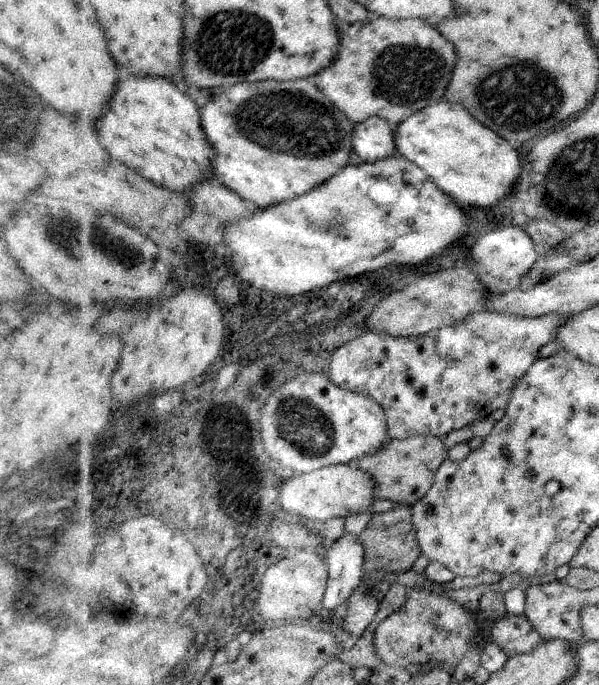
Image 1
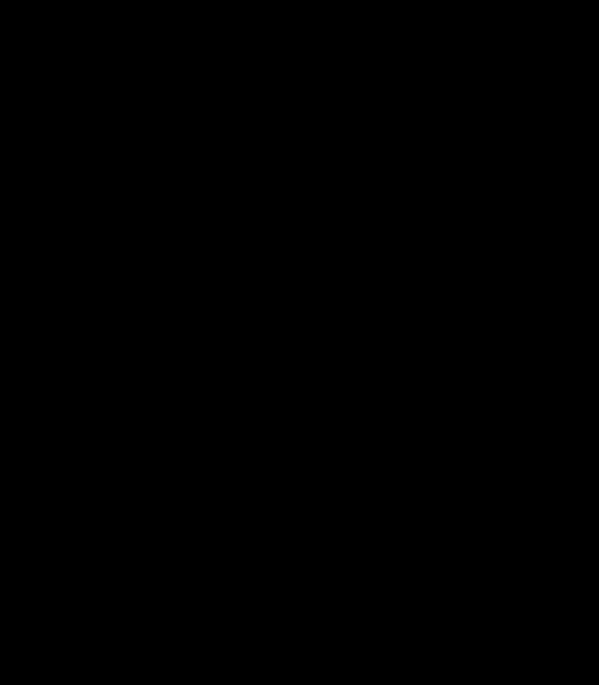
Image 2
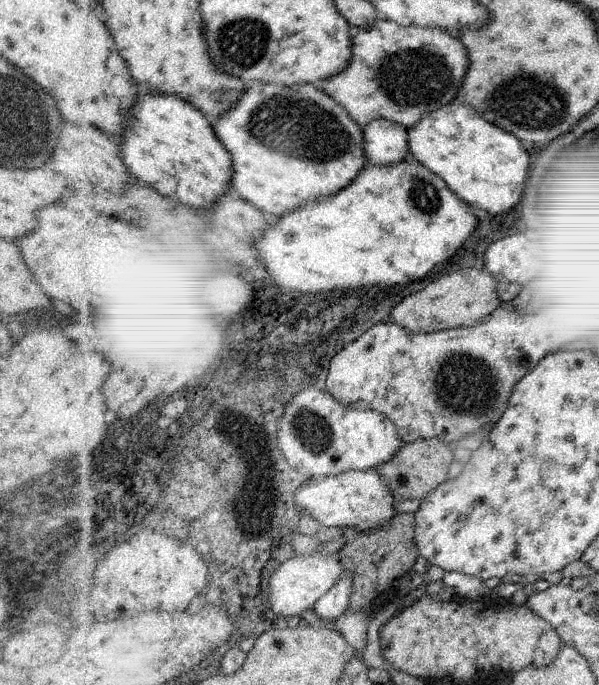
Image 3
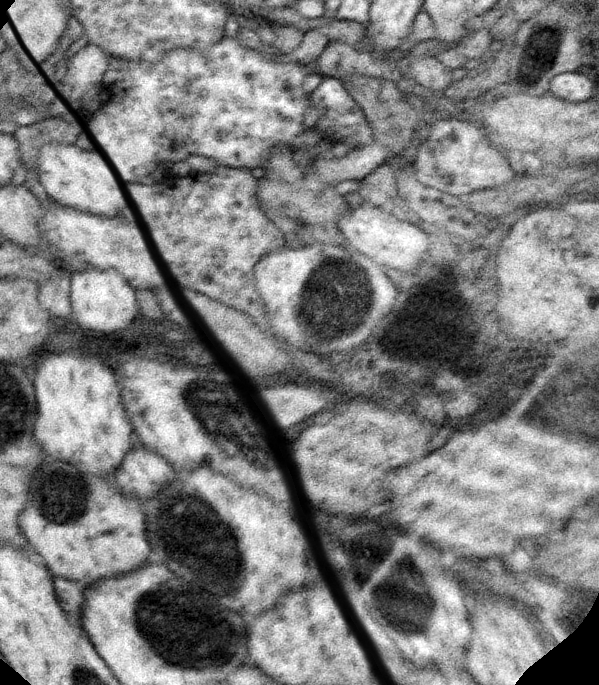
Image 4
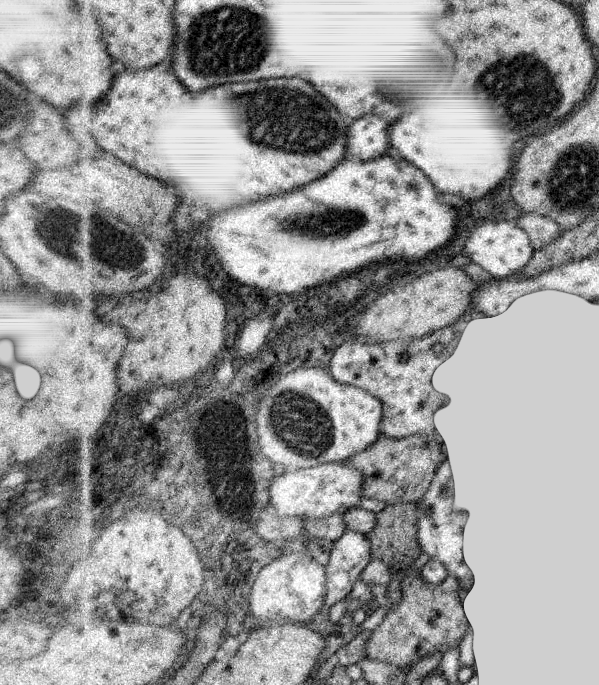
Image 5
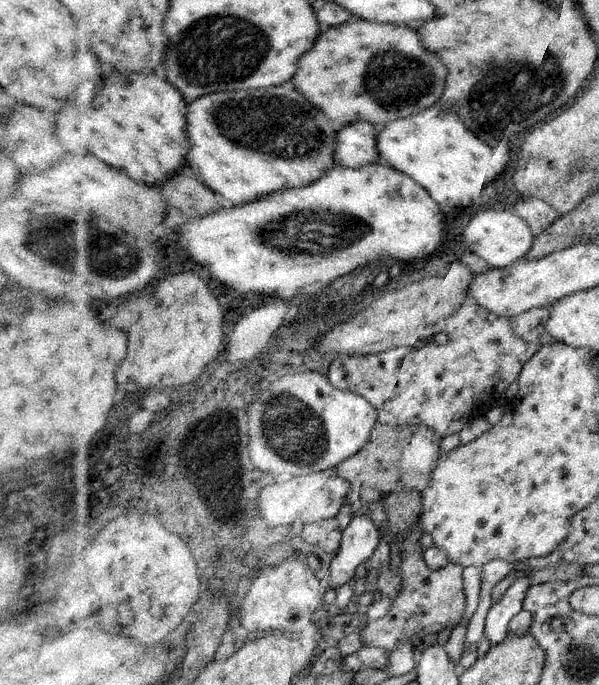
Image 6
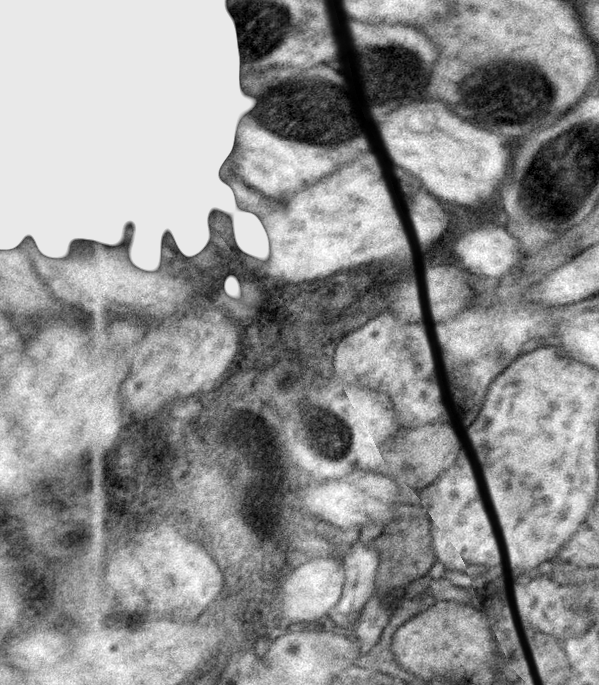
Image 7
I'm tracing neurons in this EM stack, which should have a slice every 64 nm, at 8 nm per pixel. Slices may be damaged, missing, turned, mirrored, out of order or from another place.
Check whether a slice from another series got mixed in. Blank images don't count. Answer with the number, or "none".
none

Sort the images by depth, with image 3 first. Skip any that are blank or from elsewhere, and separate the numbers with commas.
3, 7, 1, 5, 6, 4

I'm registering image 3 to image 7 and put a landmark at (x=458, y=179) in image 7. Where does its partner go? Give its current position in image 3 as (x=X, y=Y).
(x=479, y=182)

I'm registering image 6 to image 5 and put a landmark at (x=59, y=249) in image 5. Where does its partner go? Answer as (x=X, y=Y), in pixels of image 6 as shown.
(x=55, y=259)

